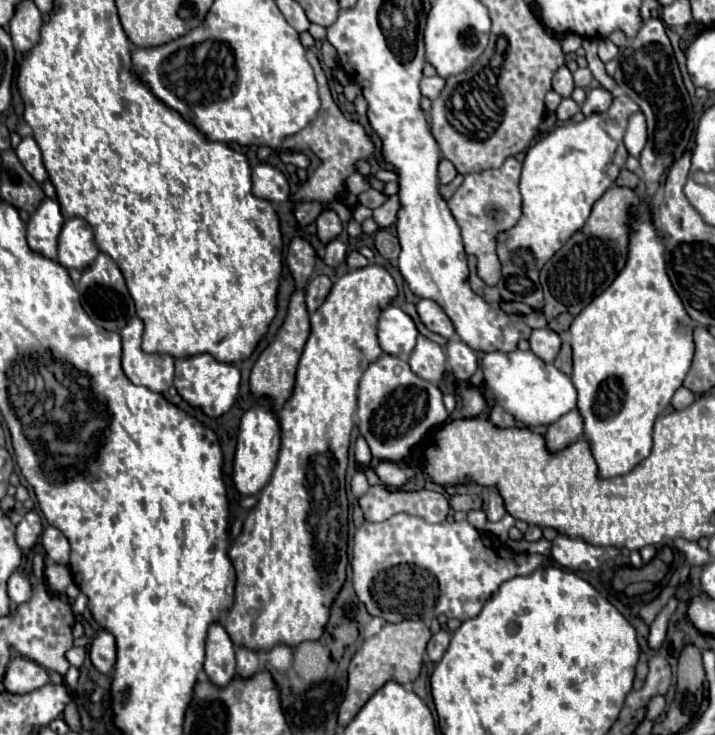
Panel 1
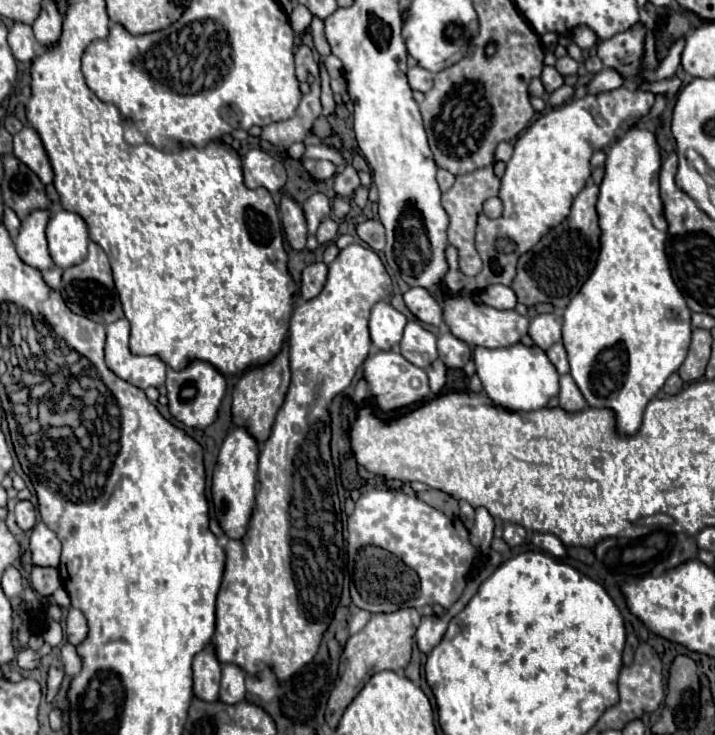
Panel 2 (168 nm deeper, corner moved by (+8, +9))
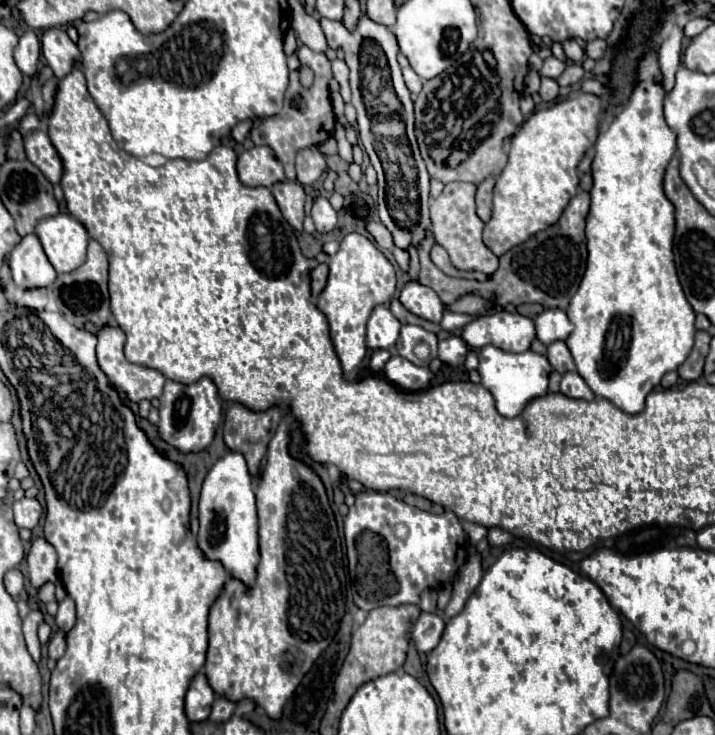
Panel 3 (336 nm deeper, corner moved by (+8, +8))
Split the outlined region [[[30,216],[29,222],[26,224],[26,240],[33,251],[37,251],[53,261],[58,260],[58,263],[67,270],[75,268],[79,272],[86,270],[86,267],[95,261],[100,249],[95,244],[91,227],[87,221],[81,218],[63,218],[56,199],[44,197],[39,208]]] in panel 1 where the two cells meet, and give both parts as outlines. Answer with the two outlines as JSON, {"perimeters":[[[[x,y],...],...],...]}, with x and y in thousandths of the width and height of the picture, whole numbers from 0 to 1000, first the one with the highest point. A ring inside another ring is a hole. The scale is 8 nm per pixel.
{"perimeters":[[[[62,268],[36,305],[36,327],[41,337],[57,347],[81,354],[81,324],[92,297],[85,291],[78,271]]],[[[92,297],[81,324],[81,358],[94,367],[105,365],[115,370],[129,361],[138,343],[122,301]]]]}

